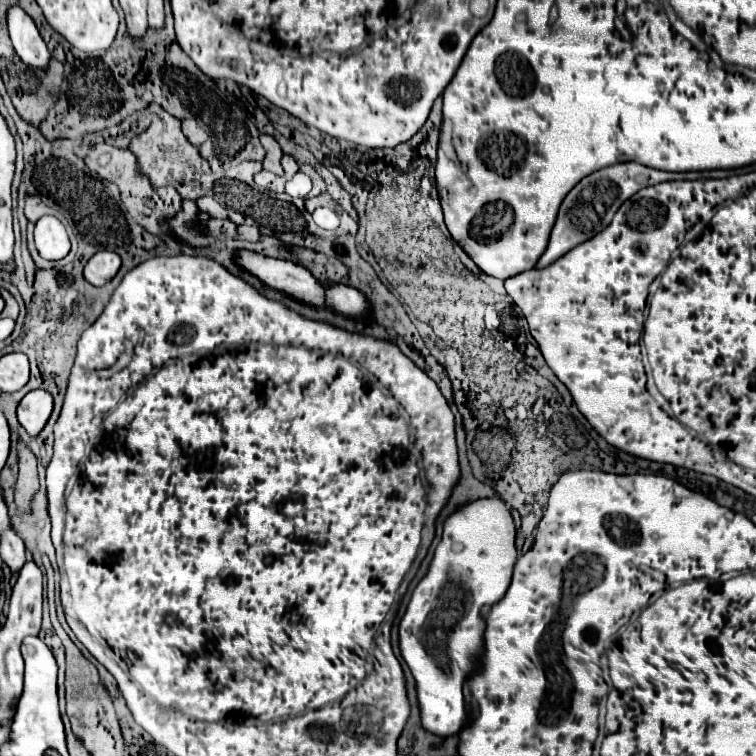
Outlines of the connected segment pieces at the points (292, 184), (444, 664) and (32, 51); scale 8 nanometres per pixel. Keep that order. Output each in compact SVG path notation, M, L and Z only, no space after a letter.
M301 170L285 184L285 192L289 196L295 196L295 198L305 198L311 192L311 188L313 188L311 178L305 172L301 172Z
M499 498L475 500L447 518L443 542L435 550L431 570L415 588L399 626L401 656L417 680L421 724L425 730L437 736L457 734L461 726L467 722L467 710L463 702L463 680L469 674L469 670L473 670L475 658L481 654L485 630L485 622L481 620L481 608L499 602L503 598L503 594L511 584L515 562L517 562L515 526L507 506Z
M15 6L15 8L9 8L7 24L9 24L9 36L17 56L27 66L33 66L37 70L47 70L51 52L43 42L33 18L23 8Z

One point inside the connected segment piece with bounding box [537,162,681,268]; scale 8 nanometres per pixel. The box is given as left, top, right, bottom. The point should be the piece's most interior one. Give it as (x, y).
(588, 208)

